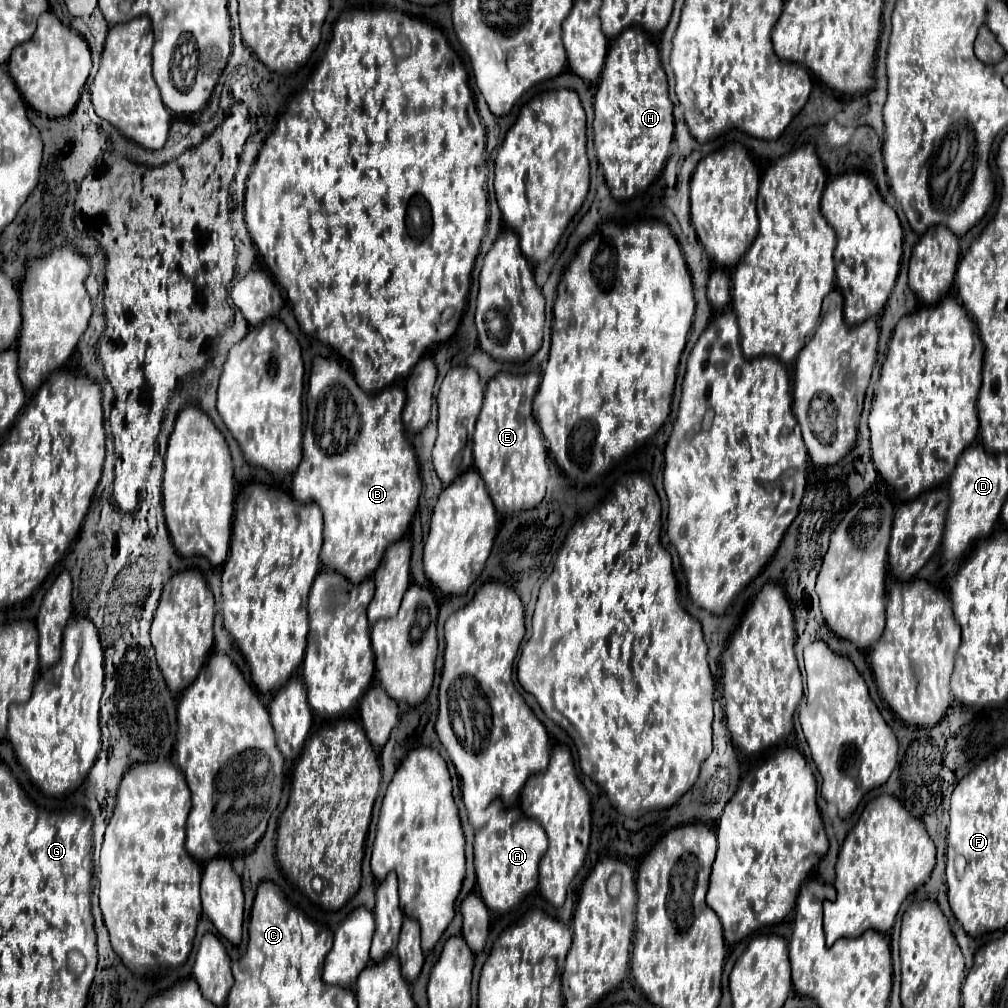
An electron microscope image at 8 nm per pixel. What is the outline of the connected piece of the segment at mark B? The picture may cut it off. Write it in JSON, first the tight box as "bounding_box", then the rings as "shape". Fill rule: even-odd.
{"bounding_box":[292,357,420,583],"shape":[[[314,357],[308,381],[308,421],[304,431],[304,457],[292,477],[294,499],[306,503],[316,501],[324,515],[324,545],[320,561],[326,569],[346,575],[352,583],[370,577],[386,547],[408,533],[412,515],[420,497],[420,473],[416,451],[402,429],[402,409],[406,393],[400,387],[390,387],[380,393],[364,393],[350,369],[342,367],[336,359]]]}

